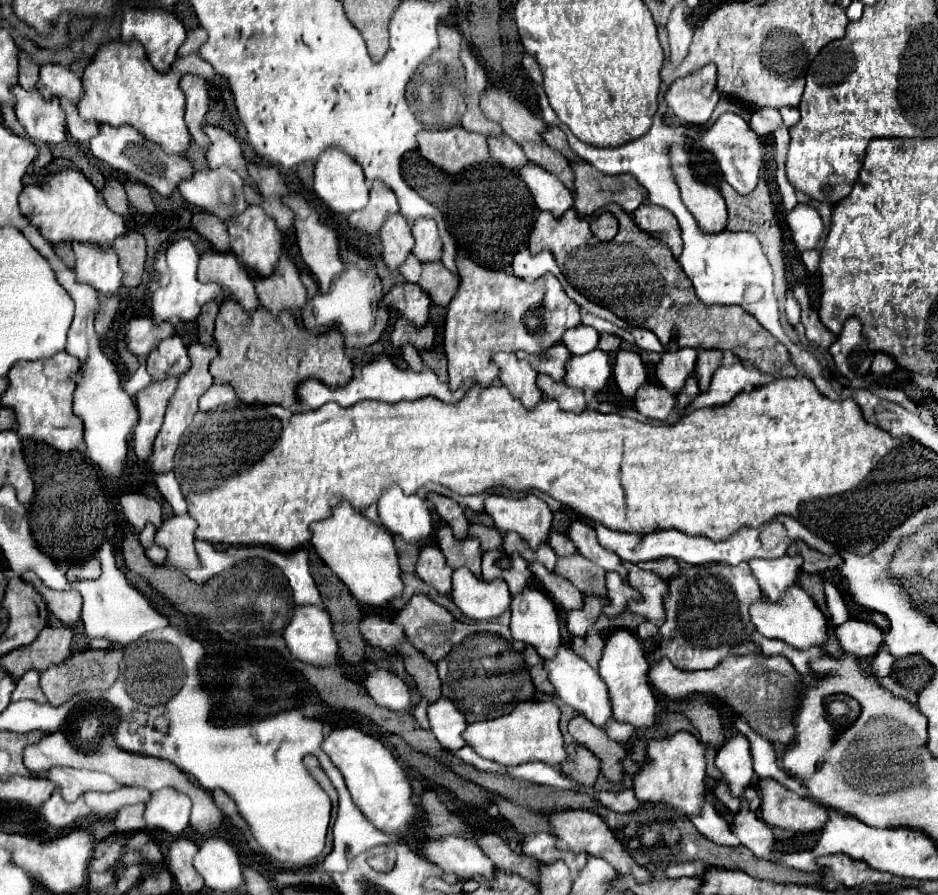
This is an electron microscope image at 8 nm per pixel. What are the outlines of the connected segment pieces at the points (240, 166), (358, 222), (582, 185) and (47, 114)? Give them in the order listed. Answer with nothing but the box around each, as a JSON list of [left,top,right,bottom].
[[204,126,250,182],[348,182,400,234],[544,128,648,216],[16,86,66,144]]

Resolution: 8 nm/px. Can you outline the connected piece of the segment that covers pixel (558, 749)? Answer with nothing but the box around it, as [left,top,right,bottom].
[464,702,566,766]

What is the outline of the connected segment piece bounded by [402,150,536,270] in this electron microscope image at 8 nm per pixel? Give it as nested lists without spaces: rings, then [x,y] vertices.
[[[414,150],[406,154],[402,162],[402,174],[424,200],[436,204],[436,208],[446,218],[448,230],[454,236],[458,250],[476,264],[490,270],[508,270],[514,254],[528,244],[532,218],[536,216],[536,204],[516,170],[488,162],[468,168],[458,180],[438,170]]]

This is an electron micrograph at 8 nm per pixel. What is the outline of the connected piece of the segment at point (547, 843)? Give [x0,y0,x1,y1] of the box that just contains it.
[524,832,578,870]

